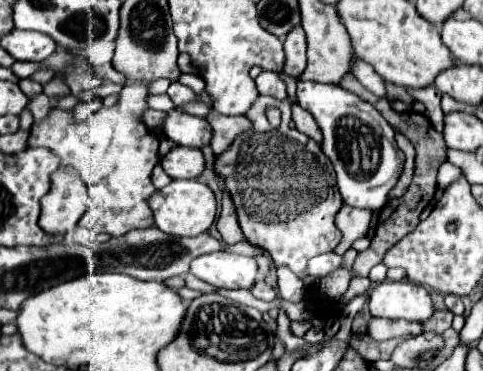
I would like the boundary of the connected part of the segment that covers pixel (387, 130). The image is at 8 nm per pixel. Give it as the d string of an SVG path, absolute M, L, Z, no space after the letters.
M298 82L298 102L314 116L324 134L322 150L334 164L344 204L366 210L382 208L388 202L388 192L396 186L404 168L404 154L396 146L394 128L370 102L342 86Z

